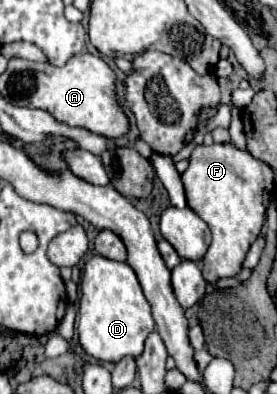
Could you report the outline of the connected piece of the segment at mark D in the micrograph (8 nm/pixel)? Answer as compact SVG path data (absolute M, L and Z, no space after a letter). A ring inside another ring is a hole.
M93 255L81 273L81 301L79 301L79 343L87 355L99 361L117 363L125 355L141 355L147 335L155 329L151 305L147 303L135 271L127 263L109 261Z

